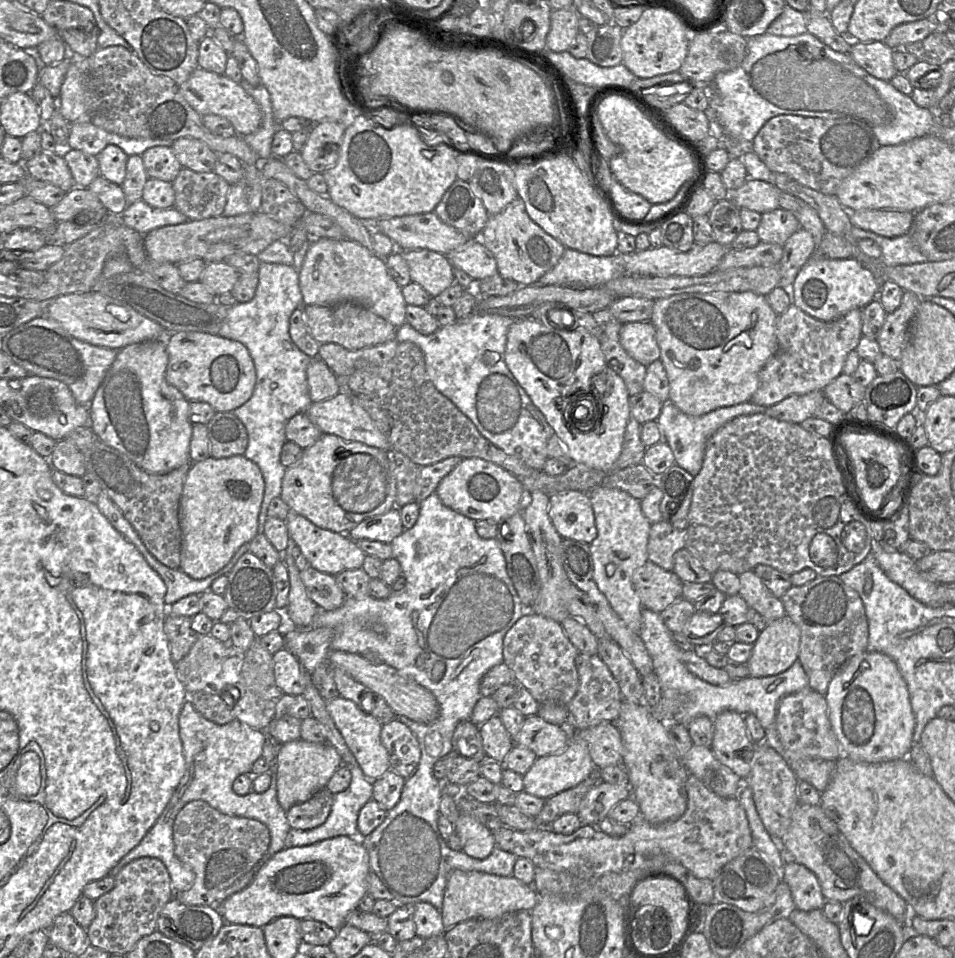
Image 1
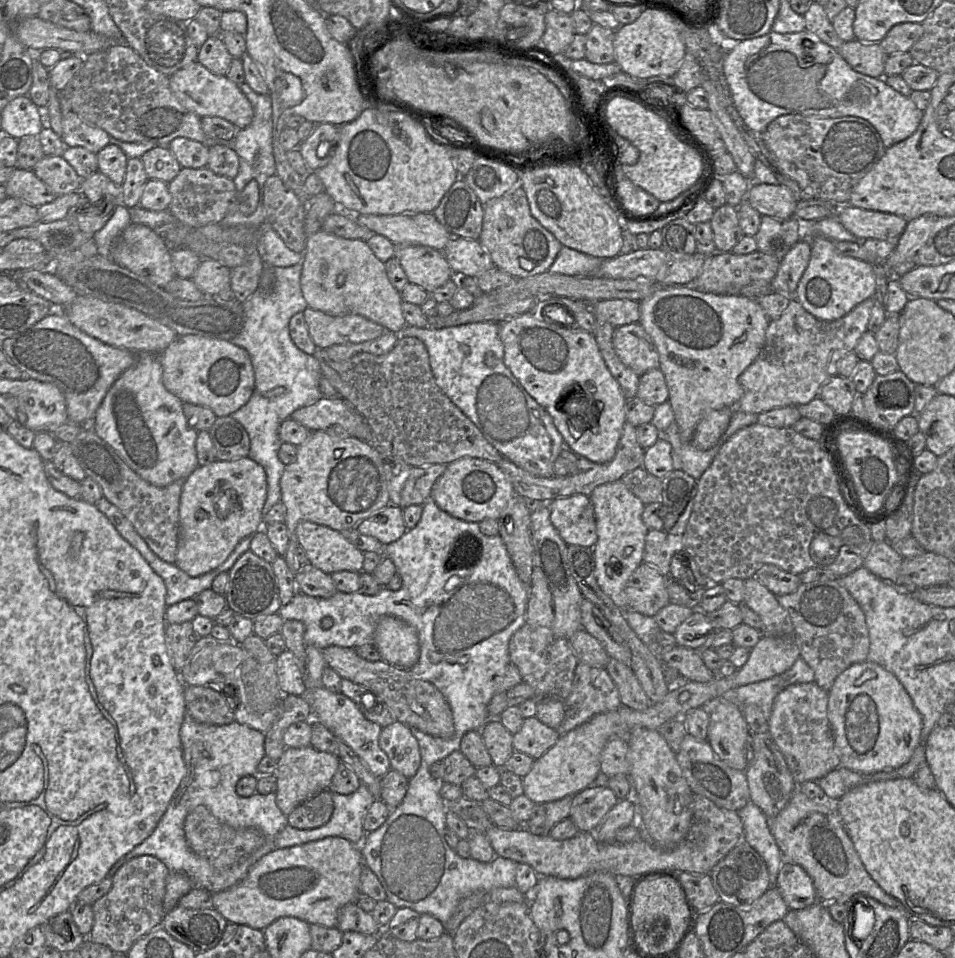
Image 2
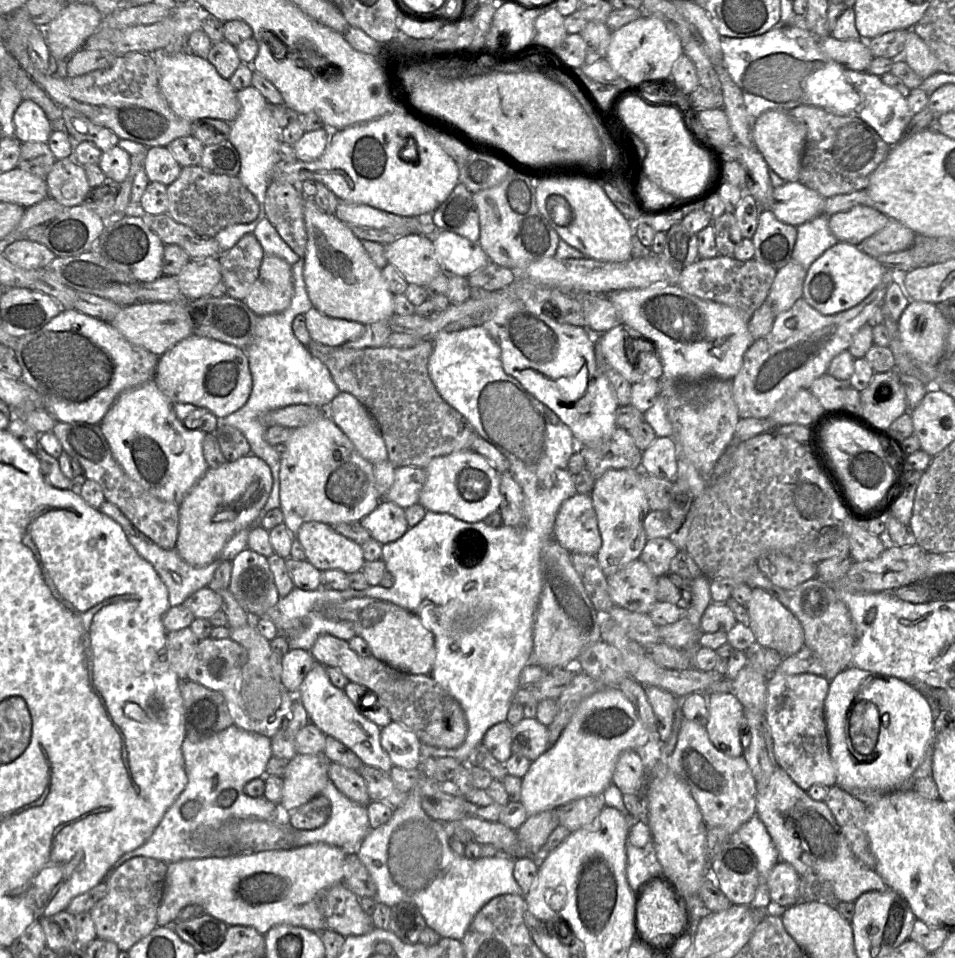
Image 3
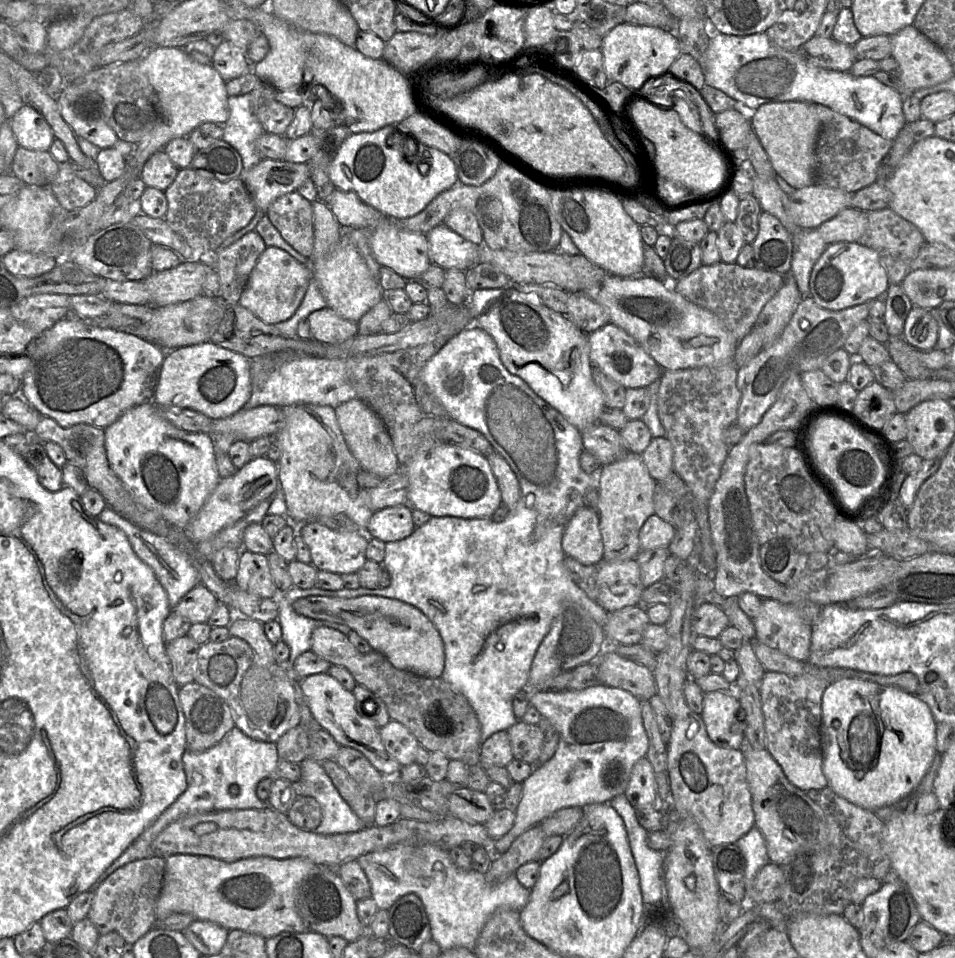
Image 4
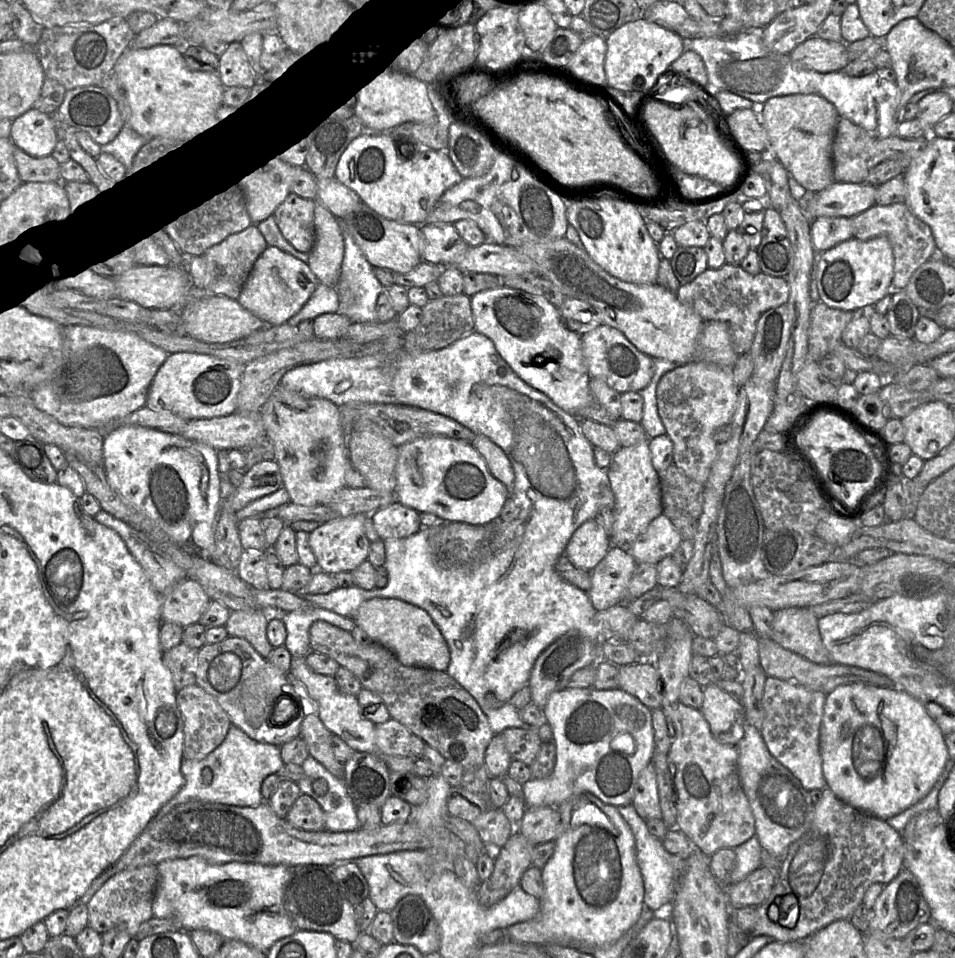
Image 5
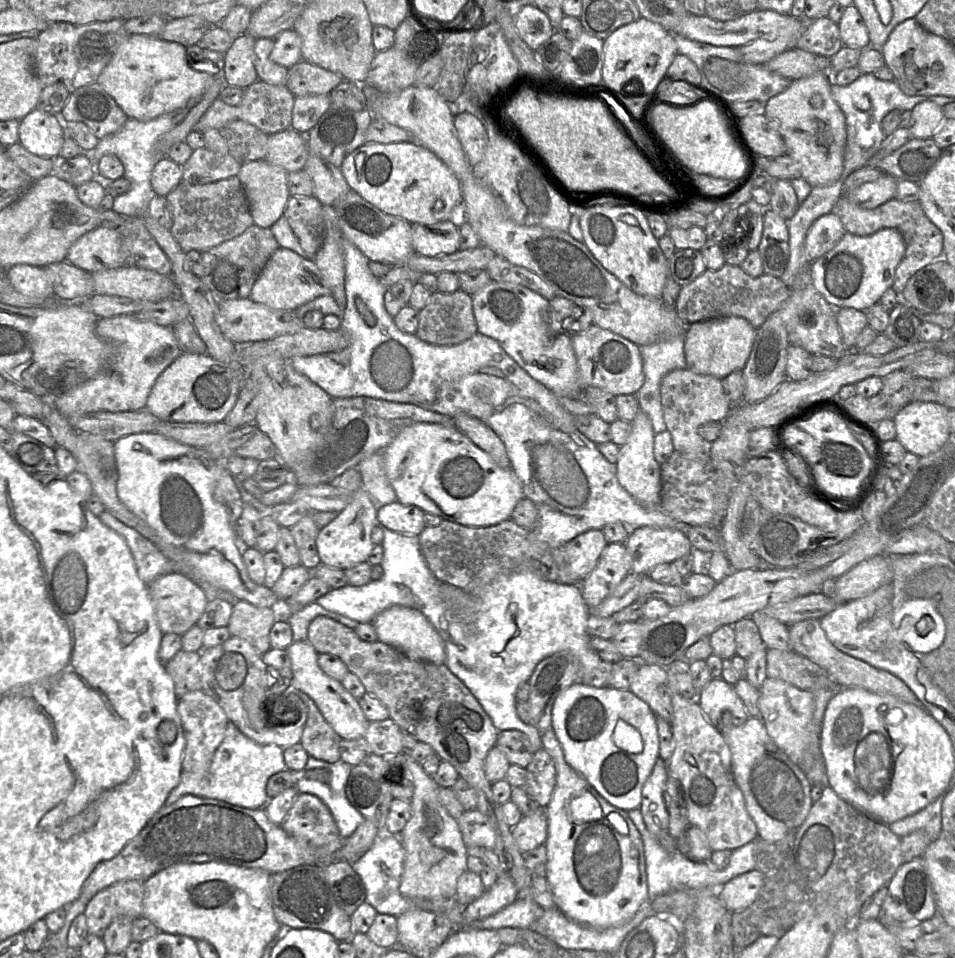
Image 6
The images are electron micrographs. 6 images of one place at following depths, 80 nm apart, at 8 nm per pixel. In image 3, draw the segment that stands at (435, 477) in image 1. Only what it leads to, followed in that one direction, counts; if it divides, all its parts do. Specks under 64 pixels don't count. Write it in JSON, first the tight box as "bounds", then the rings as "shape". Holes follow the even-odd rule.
{"bounds":[384,467,426,509],"shape":[[[396,467],[394,482],[384,496],[384,500],[396,503],[404,509],[419,502],[419,497],[426,480],[423,467]]]}

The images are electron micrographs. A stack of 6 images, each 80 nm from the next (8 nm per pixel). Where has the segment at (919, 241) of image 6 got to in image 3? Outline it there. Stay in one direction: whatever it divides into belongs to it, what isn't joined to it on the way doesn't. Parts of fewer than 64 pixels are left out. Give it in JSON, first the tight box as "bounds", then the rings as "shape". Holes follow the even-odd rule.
{"bounds":[857,219,916,258],"shape":[[[890,219],[887,225],[857,245],[865,253],[878,258],[881,255],[900,252],[910,248],[916,233],[900,222]]]}

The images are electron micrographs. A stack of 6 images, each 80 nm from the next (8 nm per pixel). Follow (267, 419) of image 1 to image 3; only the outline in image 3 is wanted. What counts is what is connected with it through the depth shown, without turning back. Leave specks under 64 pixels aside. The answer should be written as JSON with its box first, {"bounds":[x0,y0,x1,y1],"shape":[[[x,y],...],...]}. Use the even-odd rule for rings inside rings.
{"bounds":[222,259,340,517],"shape":[[[303,259],[291,266],[294,295],[289,307],[280,313],[259,316],[253,341],[244,350],[252,376],[250,397],[240,409],[222,420],[239,429],[250,445],[251,454],[264,460],[271,469],[273,486],[260,517],[265,516],[268,511],[280,507],[281,460],[275,447],[265,439],[268,427],[263,424],[263,416],[271,410],[299,404],[327,409],[332,400],[340,393],[326,366],[314,357],[293,333],[293,319],[299,314],[305,314],[313,308],[313,304],[306,291]]]}

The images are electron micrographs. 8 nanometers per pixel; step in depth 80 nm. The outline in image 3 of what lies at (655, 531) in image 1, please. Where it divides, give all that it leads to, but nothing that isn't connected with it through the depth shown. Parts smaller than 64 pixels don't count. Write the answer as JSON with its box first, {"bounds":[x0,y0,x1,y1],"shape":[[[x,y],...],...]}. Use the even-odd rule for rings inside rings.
{"bounds":[639,538,679,578],"shape":[[[653,538],[647,540],[639,560],[659,578],[669,573],[670,561],[679,552],[669,538]]]}

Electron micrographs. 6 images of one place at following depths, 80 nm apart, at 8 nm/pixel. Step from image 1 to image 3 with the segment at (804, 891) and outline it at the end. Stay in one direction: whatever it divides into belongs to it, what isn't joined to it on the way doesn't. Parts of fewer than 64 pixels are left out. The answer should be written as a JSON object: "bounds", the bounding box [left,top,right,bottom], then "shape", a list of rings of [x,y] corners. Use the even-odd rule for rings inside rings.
{"bounds":[766,861,800,917],"shape":[[[779,861],[773,867],[766,880],[771,900],[768,915],[781,917],[784,910],[799,903],[800,882],[800,875],[791,864]]]}

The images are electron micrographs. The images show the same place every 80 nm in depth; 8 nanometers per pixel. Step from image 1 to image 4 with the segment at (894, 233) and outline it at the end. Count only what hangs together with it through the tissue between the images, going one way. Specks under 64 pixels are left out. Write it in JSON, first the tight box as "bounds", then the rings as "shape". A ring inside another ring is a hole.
{"bounds":[817,208,868,245],"shape":[[[846,208],[825,221],[817,230],[830,245],[837,242],[857,242],[868,226],[868,212],[857,208]]]}

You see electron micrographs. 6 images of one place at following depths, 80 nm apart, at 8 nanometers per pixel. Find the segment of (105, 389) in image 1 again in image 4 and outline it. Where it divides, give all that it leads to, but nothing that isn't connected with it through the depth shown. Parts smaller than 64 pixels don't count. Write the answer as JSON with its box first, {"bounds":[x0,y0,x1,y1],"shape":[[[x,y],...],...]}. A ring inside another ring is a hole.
{"bounds":[104,401,220,529],"shape":[[[153,401],[125,411],[104,429],[105,449],[109,465],[129,490],[134,500],[149,510],[156,511],[171,524],[184,529],[200,511],[216,488],[220,476],[215,464],[213,436],[185,432],[171,424]]]}

